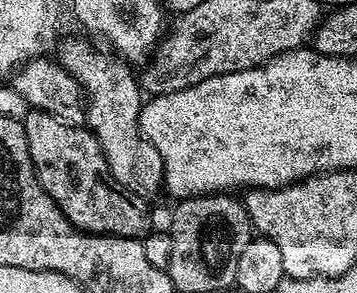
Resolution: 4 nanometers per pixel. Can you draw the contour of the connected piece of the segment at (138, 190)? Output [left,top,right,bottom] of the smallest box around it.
[60,44,165,200]

